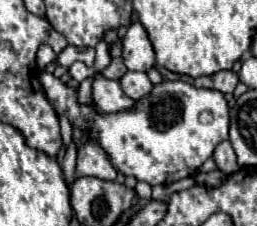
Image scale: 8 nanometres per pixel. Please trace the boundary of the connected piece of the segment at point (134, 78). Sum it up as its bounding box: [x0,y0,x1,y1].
[119,72,153,100]

